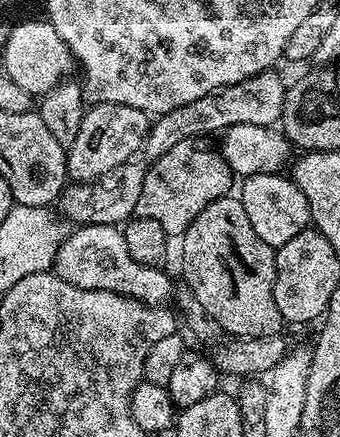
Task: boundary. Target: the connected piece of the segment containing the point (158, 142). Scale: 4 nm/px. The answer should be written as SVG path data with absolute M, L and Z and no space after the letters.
M276 71L259 73L250 79L242 79L242 83L227 85L221 89L210 91L210 95L202 95L202 99L194 99L194 103L186 103L183 107L174 107L174 111L159 114L151 122L148 137L137 156L131 157L117 169L105 173L95 183L72 183L65 188L58 198L59 212L69 222L81 225L115 225L123 226L135 214L138 195L142 195L142 179L146 175L151 162L157 161L170 147L177 143L193 139L208 139L211 133L223 134L230 127L238 127L238 123L254 123L255 125L275 126L282 115L286 81Z

